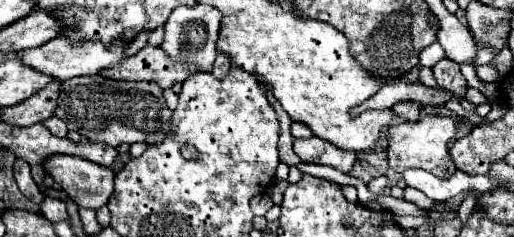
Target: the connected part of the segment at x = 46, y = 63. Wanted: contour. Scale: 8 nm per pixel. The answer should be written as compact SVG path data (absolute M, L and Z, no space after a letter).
M54 38L54 40L48 40L46 44L42 46L36 46L36 48L30 48L30 50L20 50L16 56L22 60L22 64L38 70L38 72L44 72L52 78L58 78L58 80L68 80L72 76L84 76L84 74L96 74L98 68L110 68L118 62L124 60L124 48L130 44L130 40L116 40L116 44L112 44L112 48L104 48L104 44L100 42L92 42L92 40L86 40L84 44L78 44L78 46L72 46L70 40L64 40L64 38Z

